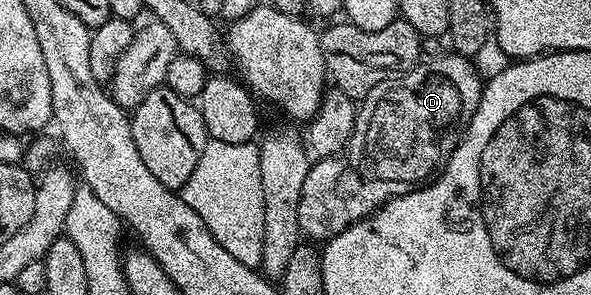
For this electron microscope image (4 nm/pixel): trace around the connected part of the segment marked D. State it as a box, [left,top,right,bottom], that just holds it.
[298,51,482,243]

